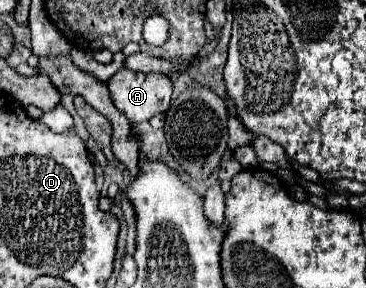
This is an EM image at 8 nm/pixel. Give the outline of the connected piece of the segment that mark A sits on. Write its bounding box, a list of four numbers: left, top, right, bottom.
[108,67,174,123]

